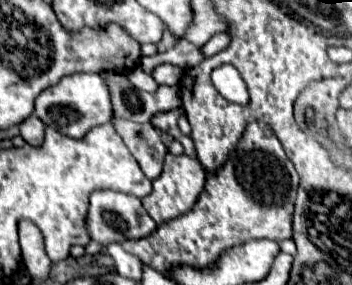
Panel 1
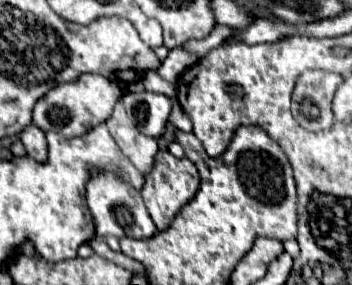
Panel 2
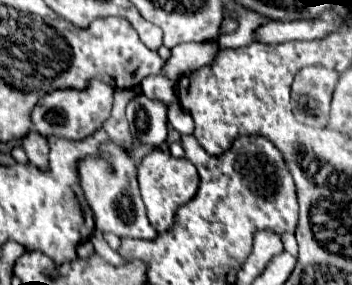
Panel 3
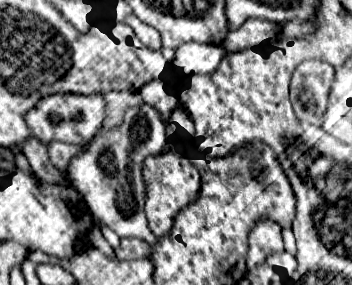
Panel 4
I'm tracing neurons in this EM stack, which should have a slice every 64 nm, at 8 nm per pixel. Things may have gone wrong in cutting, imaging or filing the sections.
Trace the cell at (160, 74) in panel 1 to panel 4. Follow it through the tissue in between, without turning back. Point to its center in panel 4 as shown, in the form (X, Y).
(204, 59)

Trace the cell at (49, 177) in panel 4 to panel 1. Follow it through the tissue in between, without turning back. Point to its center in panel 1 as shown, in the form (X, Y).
(33, 131)

